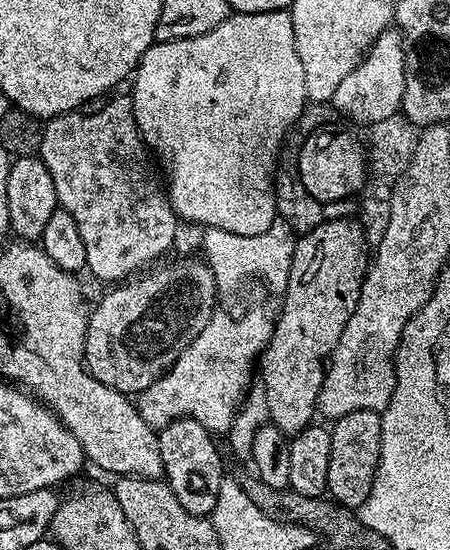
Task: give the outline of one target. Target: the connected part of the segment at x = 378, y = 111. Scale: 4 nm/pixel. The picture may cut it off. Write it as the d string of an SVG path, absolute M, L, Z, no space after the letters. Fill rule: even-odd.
M390 27L379 34L361 62L346 75L343 83L335 87L332 106L338 114L368 127L381 119L401 113L401 100L405 86L405 41L396 28Z

